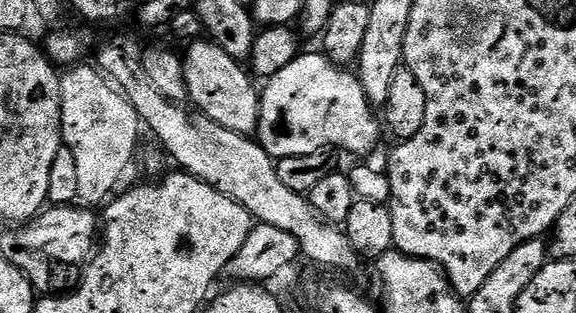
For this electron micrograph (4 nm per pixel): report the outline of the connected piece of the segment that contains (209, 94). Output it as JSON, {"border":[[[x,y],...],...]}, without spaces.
{"border":[[[197,39],[187,49],[188,53],[183,54],[184,74],[191,104],[196,104],[195,108],[203,116],[230,131],[255,134],[260,127],[261,90],[258,85],[256,89],[257,82],[250,76],[249,70],[211,39]]]}

